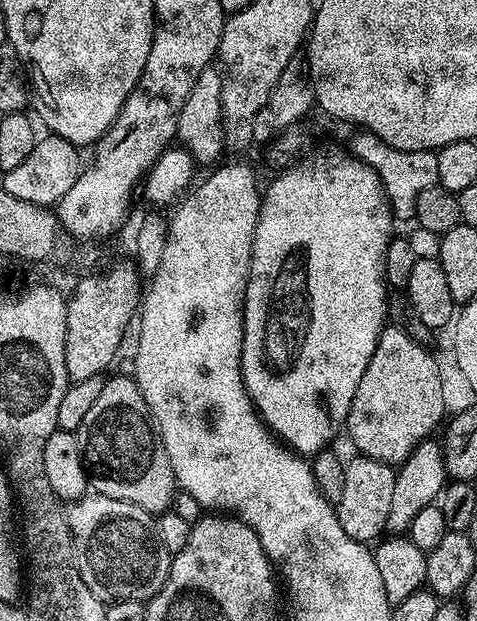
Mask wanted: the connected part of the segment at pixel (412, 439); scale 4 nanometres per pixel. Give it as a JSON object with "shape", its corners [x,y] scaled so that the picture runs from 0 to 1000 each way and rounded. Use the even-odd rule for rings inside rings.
{"shape":[[[826,525],[805,527],[795,539],[790,564],[782,564],[782,576],[774,589],[765,589],[765,602],[757,602],[748,634],[740,634],[723,684],[725,700],[736,700],[738,712],[753,720],[746,723],[759,733],[822,750],[847,747],[876,715],[897,707],[920,681],[931,681],[929,605],[920,601],[918,583],[887,560],[893,559],[881,549]]]}

